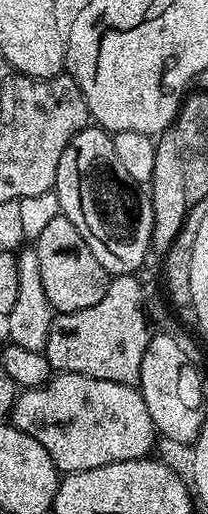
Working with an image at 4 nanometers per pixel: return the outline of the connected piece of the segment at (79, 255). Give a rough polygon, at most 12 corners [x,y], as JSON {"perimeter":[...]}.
{"perimeter":[[59,215],[33,248],[55,314],[84,311],[110,286],[84,235]]}

